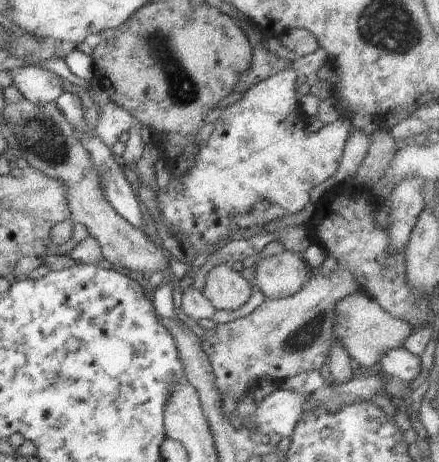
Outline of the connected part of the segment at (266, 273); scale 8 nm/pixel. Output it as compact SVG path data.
M292 251L256 258L257 287L268 299L281 299L300 290L312 274L302 255Z

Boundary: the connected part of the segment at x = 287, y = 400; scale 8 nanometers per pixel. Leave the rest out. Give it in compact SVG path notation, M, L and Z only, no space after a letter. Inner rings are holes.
M276 389L257 406L250 423L251 431L256 431L259 436L274 433L290 439L309 396L293 390Z

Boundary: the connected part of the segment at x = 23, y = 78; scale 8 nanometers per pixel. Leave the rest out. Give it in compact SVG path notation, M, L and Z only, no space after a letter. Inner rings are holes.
M17 67L10 71L12 82L22 96L36 106L55 101L62 93L62 78L43 67Z

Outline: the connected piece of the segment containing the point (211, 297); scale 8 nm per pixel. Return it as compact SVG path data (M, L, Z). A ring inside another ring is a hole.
M223 264L213 268L204 280L204 287L201 293L212 303L212 306L217 309L236 310L240 306L244 306L250 298L251 284L244 279L240 270L236 266Z

